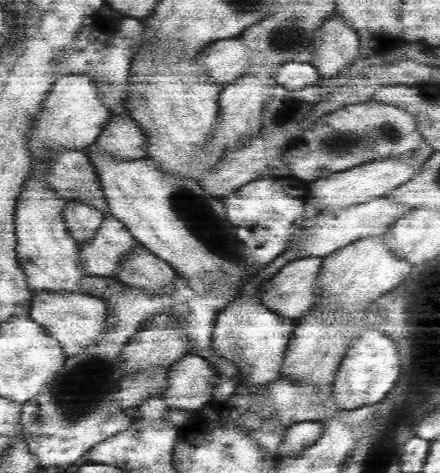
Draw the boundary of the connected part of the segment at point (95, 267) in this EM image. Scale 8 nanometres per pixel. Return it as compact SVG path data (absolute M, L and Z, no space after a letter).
M106 215L89 240L79 245L79 268L87 275L107 277L114 274L119 258L137 244L125 224Z

